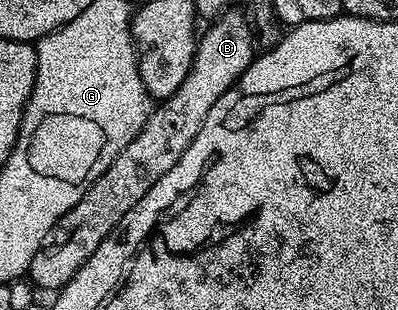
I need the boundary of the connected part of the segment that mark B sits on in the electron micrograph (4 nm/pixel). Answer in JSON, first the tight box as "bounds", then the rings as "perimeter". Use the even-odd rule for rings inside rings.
{"bounds":[28,18,256,294],"perimeter":[[[218,18],[209,26],[206,33],[199,35],[194,50],[194,65],[188,70],[184,82],[180,82],[180,90],[166,100],[161,101],[151,111],[148,122],[144,122],[144,130],[116,154],[112,166],[64,214],[54,223],[54,228],[48,230],[48,238],[36,250],[36,258],[32,258],[32,266],[28,273],[38,288],[47,288],[50,294],[57,293],[69,280],[96,254],[96,246],[116,230],[120,218],[180,162],[180,154],[192,146],[192,138],[200,134],[200,126],[204,126],[204,118],[208,118],[208,110],[216,106],[216,102],[231,86],[246,72],[246,67],[256,59],[254,52],[254,38],[256,32],[249,24],[237,24],[234,20]]]}

